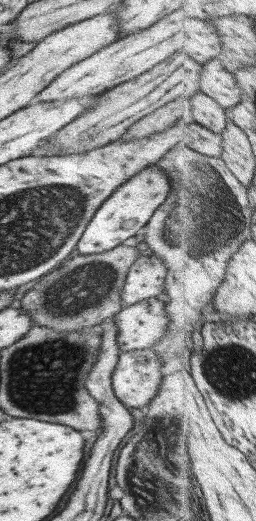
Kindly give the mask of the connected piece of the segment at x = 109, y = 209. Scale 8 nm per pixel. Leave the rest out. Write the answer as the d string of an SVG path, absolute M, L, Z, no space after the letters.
M158 163L148 164L139 172L136 172L125 183L120 184L100 204L100 207L91 215L89 222L85 225L80 239L77 241L76 249L79 255L99 254L110 251L129 236L145 225L150 219L152 212L169 196L172 191L172 178L167 178Z

